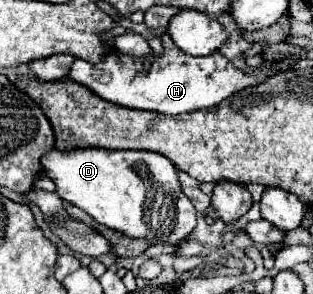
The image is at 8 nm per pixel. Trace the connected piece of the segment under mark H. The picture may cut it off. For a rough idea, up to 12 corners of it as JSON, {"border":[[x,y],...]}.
{"border":[[171,35],[147,73],[111,51],[67,79],[109,103],[165,115],[209,109],[261,83],[219,51],[193,57]]}

